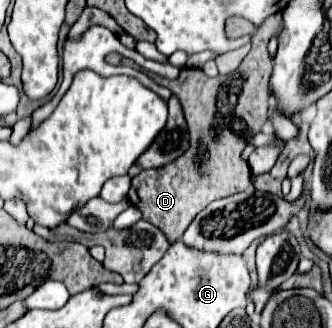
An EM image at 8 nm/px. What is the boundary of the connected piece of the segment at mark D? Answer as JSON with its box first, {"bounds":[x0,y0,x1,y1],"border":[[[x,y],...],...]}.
{"bounds":[129,16,283,242],"border":[[[273,16],[273,18],[267,18],[263,26],[249,30],[249,34],[253,36],[251,38],[253,48],[245,56],[245,60],[241,62],[241,66],[231,76],[209,78],[203,70],[195,68],[195,70],[183,70],[177,80],[165,82],[165,86],[171,88],[171,92],[177,94],[179,100],[181,100],[181,106],[183,106],[183,112],[185,112],[185,118],[187,118],[187,124],[189,124],[189,136],[193,138],[191,140],[193,144],[175,162],[165,164],[163,168],[143,170],[139,176],[135,176],[131,192],[129,192],[129,200],[141,210],[141,214],[143,214],[145,220],[151,220],[157,228],[165,230],[165,234],[169,234],[171,242],[175,242],[175,240],[179,240],[183,236],[183,232],[187,230],[187,226],[197,216],[197,212],[203,210],[209,202],[225,198],[225,196],[231,196],[231,194],[237,194],[237,192],[241,192],[241,190],[245,190],[245,188],[251,186],[253,172],[249,168],[249,162],[243,160],[241,154],[243,154],[247,142],[257,132],[261,132],[261,126],[265,124],[267,96],[269,96],[269,78],[271,78],[271,70],[273,70],[271,58],[267,54],[267,44],[269,44],[269,40],[273,36],[279,36],[279,32],[283,28],[281,24],[283,24],[281,16]]]}

